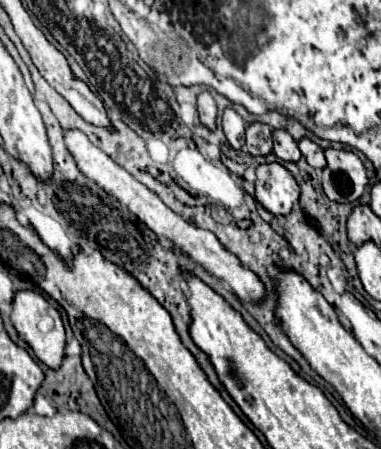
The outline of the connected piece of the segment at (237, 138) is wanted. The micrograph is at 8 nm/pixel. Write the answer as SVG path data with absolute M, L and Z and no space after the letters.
M226 108L222 114L222 128L226 134L226 140L230 142L232 148L242 148L244 146L244 120L234 108Z

